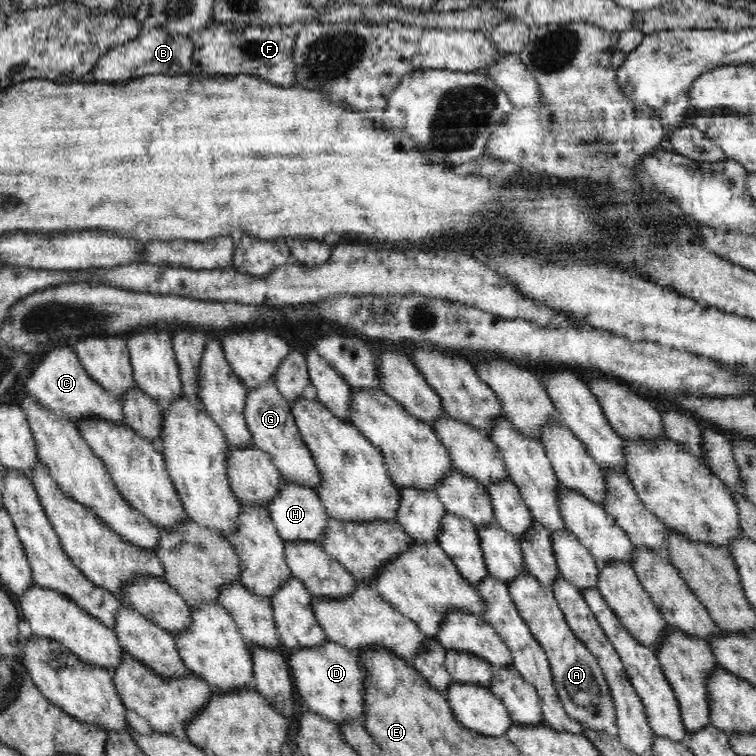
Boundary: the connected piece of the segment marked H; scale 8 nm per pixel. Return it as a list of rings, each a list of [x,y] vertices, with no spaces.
[[[282,478],[280,492],[276,494],[276,498],[272,498],[272,502],[268,502],[266,508],[268,508],[280,537],[285,542],[294,540],[320,542],[328,533],[328,511],[324,508],[320,495],[312,488],[295,482],[288,482]]]

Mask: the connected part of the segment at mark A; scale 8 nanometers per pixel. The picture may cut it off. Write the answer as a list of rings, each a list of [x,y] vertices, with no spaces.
[[[530,574],[521,575],[514,579],[514,582],[509,582],[508,588],[518,613],[547,654],[554,687],[568,716],[584,724],[585,728],[617,737],[616,707],[603,671],[586,645],[572,632],[553,590],[542,586],[540,581]]]

